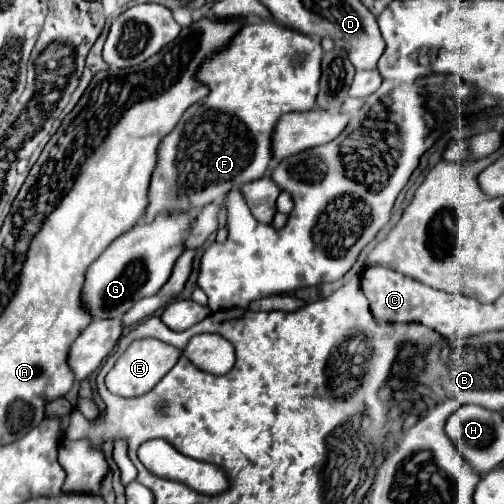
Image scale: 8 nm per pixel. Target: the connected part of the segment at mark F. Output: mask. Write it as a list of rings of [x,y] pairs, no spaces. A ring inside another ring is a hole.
[[[276,22],[244,24],[234,36],[234,42],[230,42],[224,52],[208,60],[198,72],[198,80],[210,86],[210,94],[204,100],[192,104],[176,124],[174,132],[162,142],[162,148],[158,152],[160,162],[150,186],[146,220],[150,220],[150,216],[156,216],[158,212],[202,208],[222,198],[232,188],[260,180],[272,162],[274,124],[278,124],[278,120],[286,112],[302,112],[316,106],[320,88],[320,62],[322,46],[310,36],[284,28]]]

